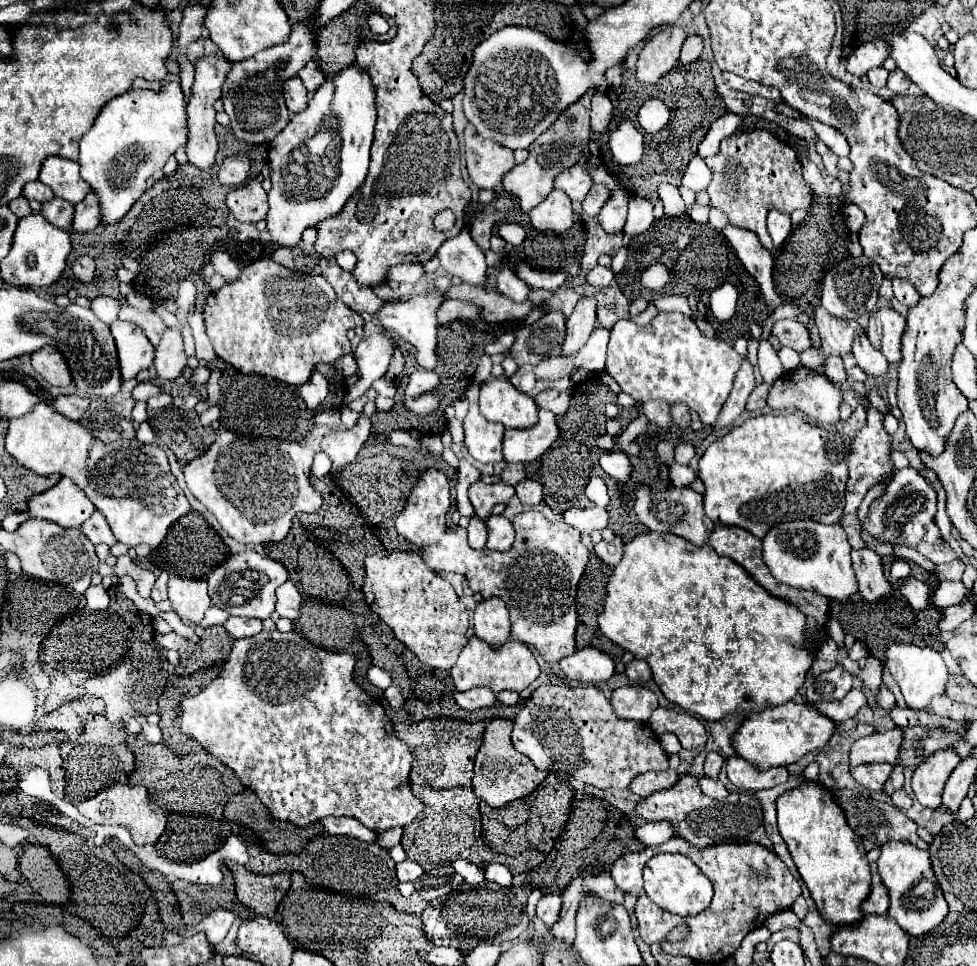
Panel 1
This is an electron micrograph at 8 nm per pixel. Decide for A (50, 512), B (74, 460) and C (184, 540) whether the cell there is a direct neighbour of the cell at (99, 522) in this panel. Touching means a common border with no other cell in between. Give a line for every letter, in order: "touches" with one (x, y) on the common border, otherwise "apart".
A: touches (87, 518)
B: touches (108, 524)
C: apart

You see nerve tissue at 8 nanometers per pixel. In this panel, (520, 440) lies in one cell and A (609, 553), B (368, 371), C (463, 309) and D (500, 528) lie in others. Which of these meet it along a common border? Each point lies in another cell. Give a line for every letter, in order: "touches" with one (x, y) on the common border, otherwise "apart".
A: apart
B: apart
C: apart
D: apart

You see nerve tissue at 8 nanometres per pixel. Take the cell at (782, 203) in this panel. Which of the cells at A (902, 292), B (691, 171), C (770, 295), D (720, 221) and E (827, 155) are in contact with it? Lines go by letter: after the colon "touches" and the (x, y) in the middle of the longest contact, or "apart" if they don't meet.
A: apart
B: touches (710, 173)
C: touches (751, 231)
D: touches (722, 211)
E: apart

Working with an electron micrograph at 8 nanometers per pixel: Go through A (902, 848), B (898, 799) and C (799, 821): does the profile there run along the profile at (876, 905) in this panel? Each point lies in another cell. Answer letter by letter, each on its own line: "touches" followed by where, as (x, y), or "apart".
A: touches (888, 894)
B: apart
C: touches (866, 898)

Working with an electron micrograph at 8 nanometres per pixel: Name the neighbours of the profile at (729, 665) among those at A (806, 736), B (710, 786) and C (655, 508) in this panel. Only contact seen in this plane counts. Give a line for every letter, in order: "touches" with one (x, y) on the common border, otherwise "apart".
A: touches (768, 707)
B: apart
C: touches (678, 536)

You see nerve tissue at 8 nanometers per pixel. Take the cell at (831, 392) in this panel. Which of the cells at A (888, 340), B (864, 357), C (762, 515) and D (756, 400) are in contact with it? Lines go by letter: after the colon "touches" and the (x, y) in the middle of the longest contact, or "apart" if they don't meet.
A: apart
B: apart
C: touches (818, 424)
D: touches (767, 396)

